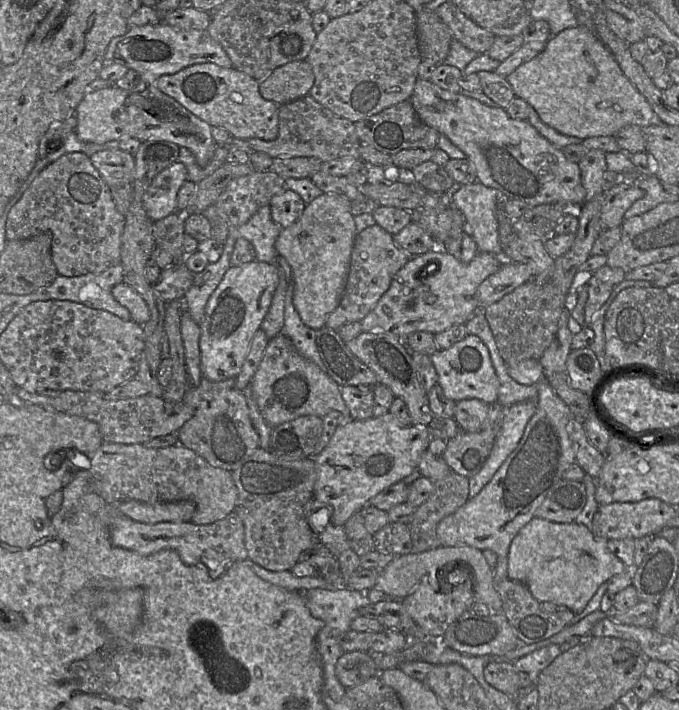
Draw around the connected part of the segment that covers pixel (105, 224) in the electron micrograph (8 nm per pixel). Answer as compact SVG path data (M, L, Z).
M71 152L65 153L56 160L48 163L32 180L27 189L22 193L21 197L7 211L5 221L5 238L6 241L16 239L26 239L41 233L50 233L52 237L51 257L59 275L67 277L77 277L88 273L100 273L110 267L120 265L121 262L121 236L125 226L125 218L116 208L112 198L110 188L102 178L97 169L93 166L90 159L83 153Z

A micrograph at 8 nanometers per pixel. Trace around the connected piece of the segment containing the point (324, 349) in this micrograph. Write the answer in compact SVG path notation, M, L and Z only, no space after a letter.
M327 326L315 331L325 371L338 385L374 387L379 383L376 374L353 354L338 331Z

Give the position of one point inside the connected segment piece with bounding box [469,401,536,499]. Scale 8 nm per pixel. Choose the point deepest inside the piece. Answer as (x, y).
(516, 416)

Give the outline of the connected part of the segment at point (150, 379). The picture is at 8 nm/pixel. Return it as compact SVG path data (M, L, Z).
M147 344L139 358L137 372L135 376L124 384L115 387L105 394L106 399L120 400L127 398L136 398L151 394L154 396L163 396L164 387L157 379L157 371L149 370L149 360L146 352Z

